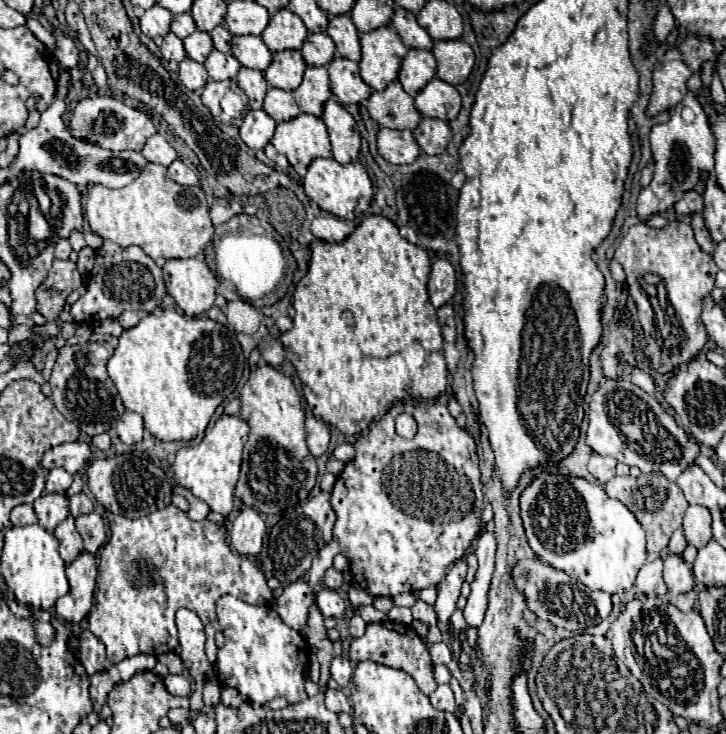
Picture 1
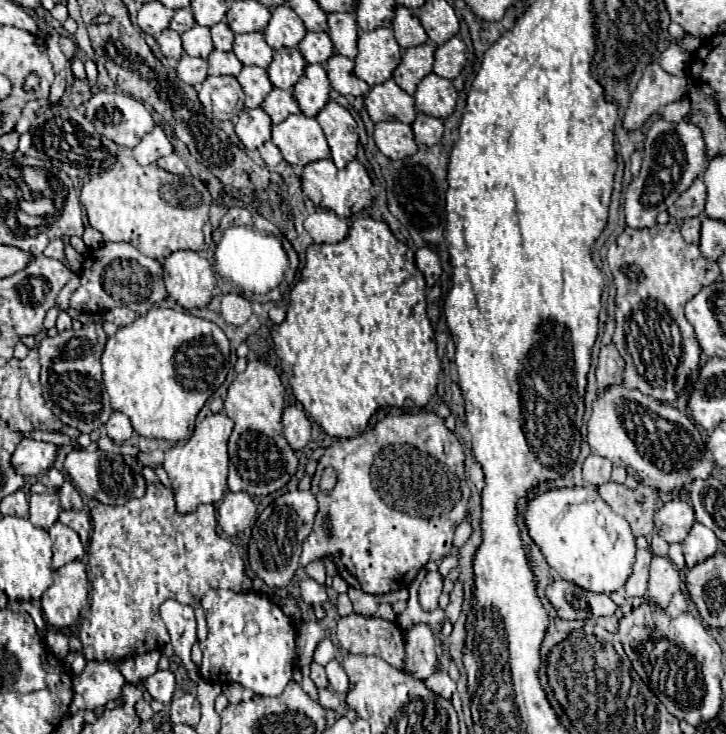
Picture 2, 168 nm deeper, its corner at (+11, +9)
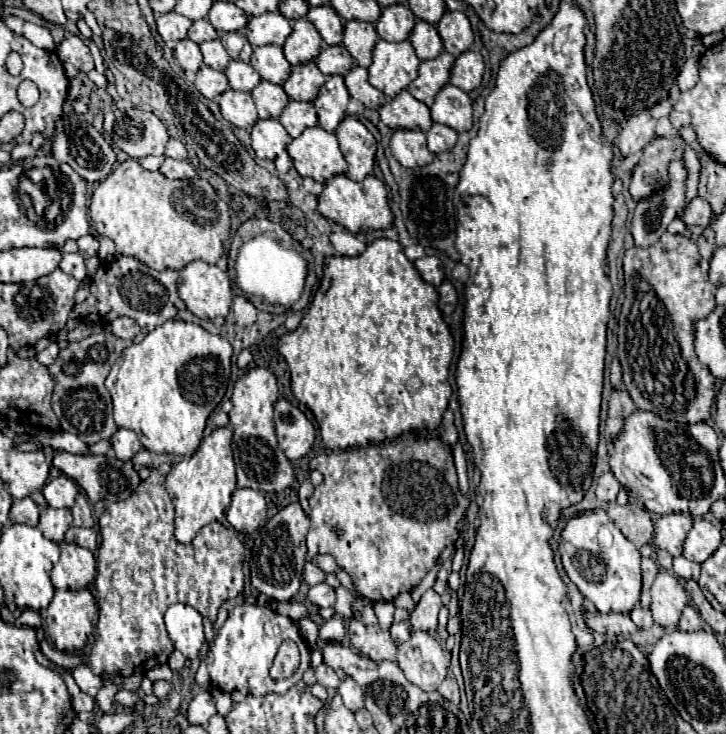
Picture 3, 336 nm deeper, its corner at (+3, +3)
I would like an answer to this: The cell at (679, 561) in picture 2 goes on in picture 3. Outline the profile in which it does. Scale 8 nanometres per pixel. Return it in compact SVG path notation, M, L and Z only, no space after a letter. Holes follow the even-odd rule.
M678 556L678 558L674 558L674 574L680 576L682 580L688 580L688 578L698 580L698 576L700 576L700 564L690 562L684 556Z

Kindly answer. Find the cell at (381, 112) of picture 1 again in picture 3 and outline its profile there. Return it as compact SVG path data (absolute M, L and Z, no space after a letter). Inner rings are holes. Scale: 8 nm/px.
M402 90L394 100L384 104L380 110L380 120L392 130L430 130L432 118L430 108L416 100L408 90Z

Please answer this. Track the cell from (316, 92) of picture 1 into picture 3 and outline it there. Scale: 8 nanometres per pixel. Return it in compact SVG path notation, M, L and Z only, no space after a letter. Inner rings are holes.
M328 76L324 88L320 88L320 96L314 100L316 112L318 112L318 124L326 132L336 132L338 124L346 116L350 94L344 84L342 76Z

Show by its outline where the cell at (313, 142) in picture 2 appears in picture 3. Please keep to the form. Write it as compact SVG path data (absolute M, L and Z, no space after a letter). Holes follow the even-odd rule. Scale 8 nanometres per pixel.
M320 126L306 128L288 144L288 154L300 176L308 176L320 184L332 176L346 174L346 160L338 148L334 134Z

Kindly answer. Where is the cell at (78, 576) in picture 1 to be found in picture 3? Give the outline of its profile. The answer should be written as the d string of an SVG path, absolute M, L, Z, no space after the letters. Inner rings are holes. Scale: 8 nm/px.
M88 588L56 590L46 610L46 634L56 650L78 652L86 646L96 616L98 608Z

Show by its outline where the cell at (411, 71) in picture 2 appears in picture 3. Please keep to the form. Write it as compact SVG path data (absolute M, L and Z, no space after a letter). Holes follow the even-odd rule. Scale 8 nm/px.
M442 52L436 60L424 60L418 70L418 78L408 86L408 92L430 106L434 102L434 96L438 90L450 80L450 70L454 66L454 56L448 52Z

